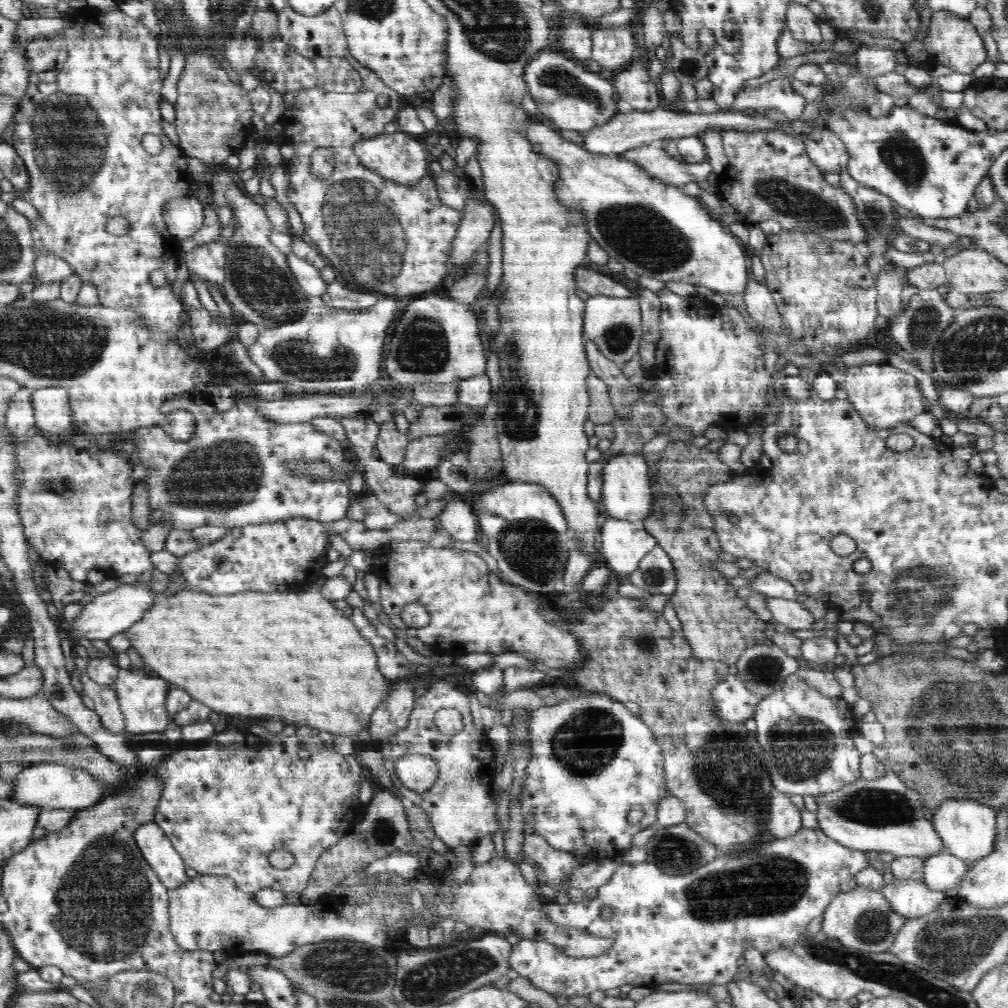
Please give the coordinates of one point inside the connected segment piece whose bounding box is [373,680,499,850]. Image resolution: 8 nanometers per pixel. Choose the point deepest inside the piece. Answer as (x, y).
(459, 804)

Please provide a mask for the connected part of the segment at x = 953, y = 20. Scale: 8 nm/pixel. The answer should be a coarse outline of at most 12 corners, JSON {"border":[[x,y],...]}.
{"border":[[932,12],[924,65],[973,74],[986,62],[967,17]]}

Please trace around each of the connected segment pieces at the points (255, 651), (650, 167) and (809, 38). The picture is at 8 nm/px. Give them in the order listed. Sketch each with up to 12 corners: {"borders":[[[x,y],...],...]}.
{"borders":[[[299,592],[156,596],[144,665],[224,714],[358,740],[372,643]],[[659,144],[620,156],[649,176],[680,188],[704,182],[708,161],[678,162]],[[790,2],[785,26],[799,40],[817,45],[819,18],[806,5]]]}

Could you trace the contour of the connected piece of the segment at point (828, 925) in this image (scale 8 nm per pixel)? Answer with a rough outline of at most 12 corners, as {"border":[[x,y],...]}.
{"border":[[840,892],[821,931],[844,946],[886,952],[906,918],[881,892]]}

